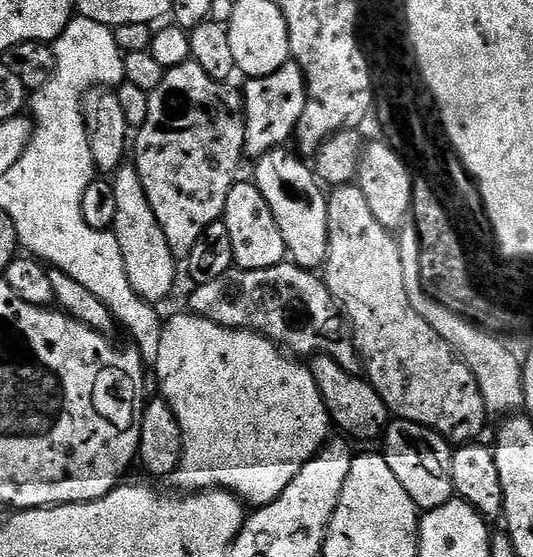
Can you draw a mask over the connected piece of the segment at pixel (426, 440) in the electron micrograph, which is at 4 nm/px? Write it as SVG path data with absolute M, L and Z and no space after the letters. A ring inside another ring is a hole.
M395 417L386 425L386 432L380 439L380 445L382 445L380 453L388 460L388 468L392 468L396 480L400 480L404 492L412 496L419 511L435 510L448 504L455 497L450 471L452 446L435 430L424 424Z

